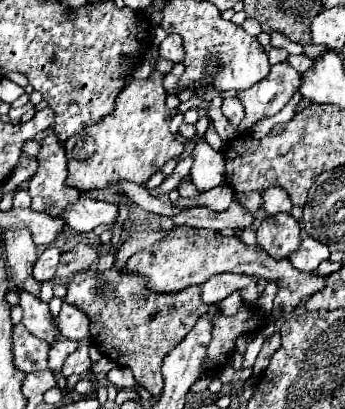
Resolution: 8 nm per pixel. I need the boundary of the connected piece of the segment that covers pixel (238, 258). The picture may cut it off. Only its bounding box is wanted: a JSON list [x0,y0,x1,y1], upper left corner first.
[122,227,324,317]

